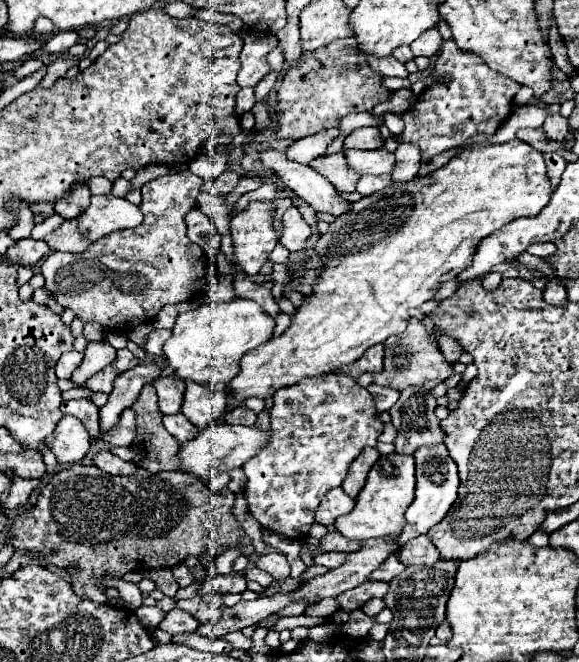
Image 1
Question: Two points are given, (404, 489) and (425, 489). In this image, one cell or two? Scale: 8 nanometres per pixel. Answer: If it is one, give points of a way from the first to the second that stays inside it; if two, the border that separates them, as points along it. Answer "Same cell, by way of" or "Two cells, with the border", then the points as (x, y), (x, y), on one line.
Two cells, with the border (399, 535), (402, 533), (405, 523), (407, 523), (405, 517), (406, 510), (415, 498), (416, 477), (413, 455)

